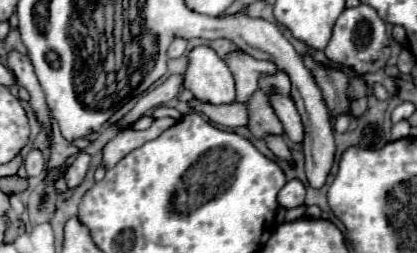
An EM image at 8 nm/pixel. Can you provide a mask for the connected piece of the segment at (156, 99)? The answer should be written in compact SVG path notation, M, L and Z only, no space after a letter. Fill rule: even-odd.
M170 75L162 85L158 85L156 89L148 91L148 93L144 93L144 95L140 97L140 101L136 103L136 107L122 119L122 123L130 125L130 123L134 123L136 119L140 119L146 111L150 111L150 109L154 109L154 107L158 107L158 105L168 103L170 99L174 99L174 97L178 95L182 83L184 83L184 75Z

